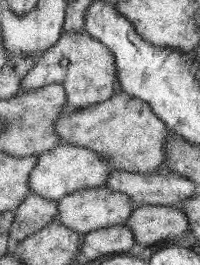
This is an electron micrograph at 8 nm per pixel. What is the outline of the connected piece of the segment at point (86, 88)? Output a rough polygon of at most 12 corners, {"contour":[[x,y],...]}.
{"contour":[[63,30],[21,93],[59,84],[66,104],[111,99],[116,57],[84,31]]}

